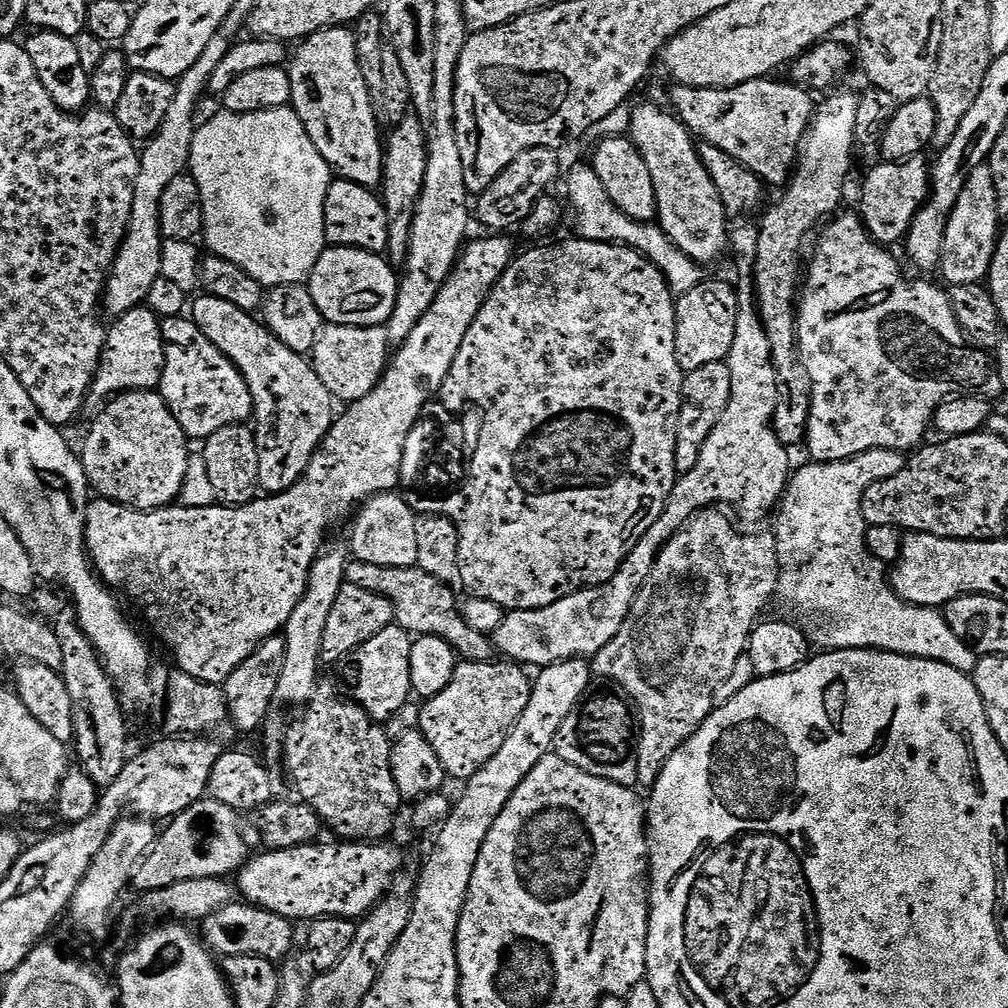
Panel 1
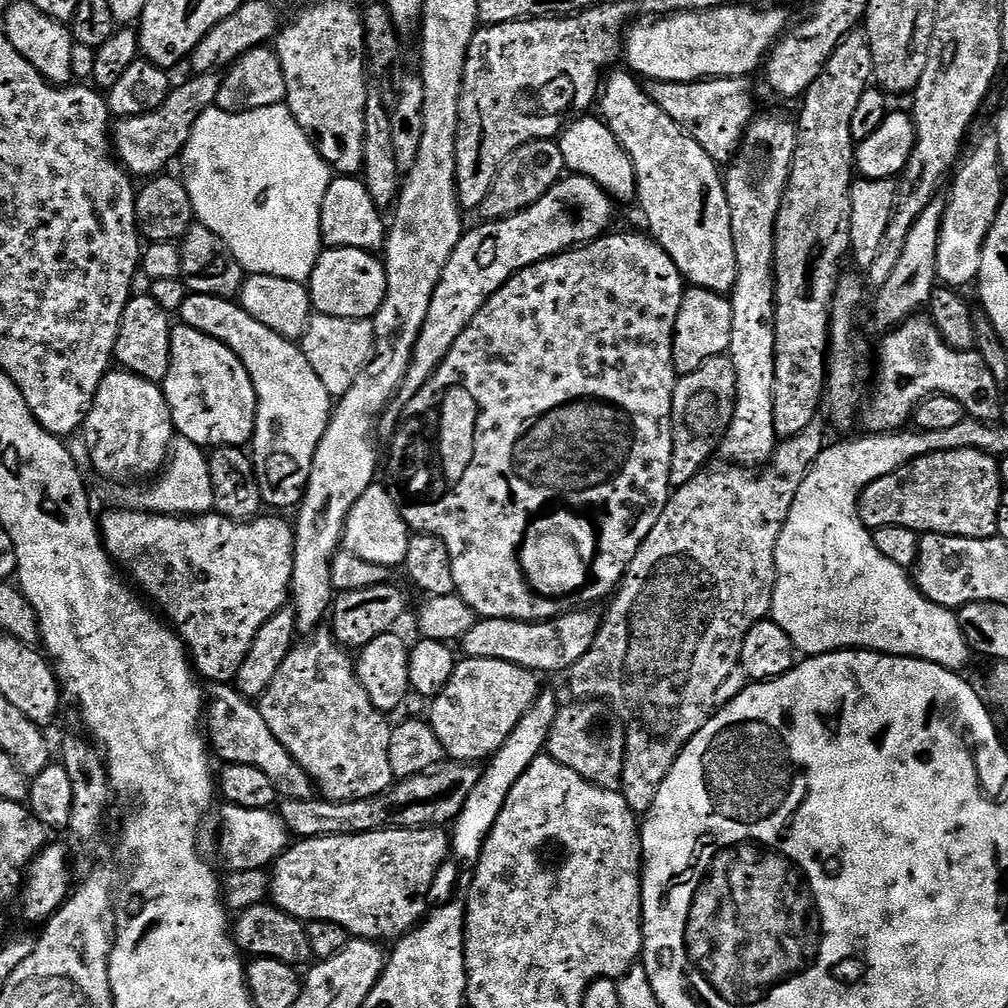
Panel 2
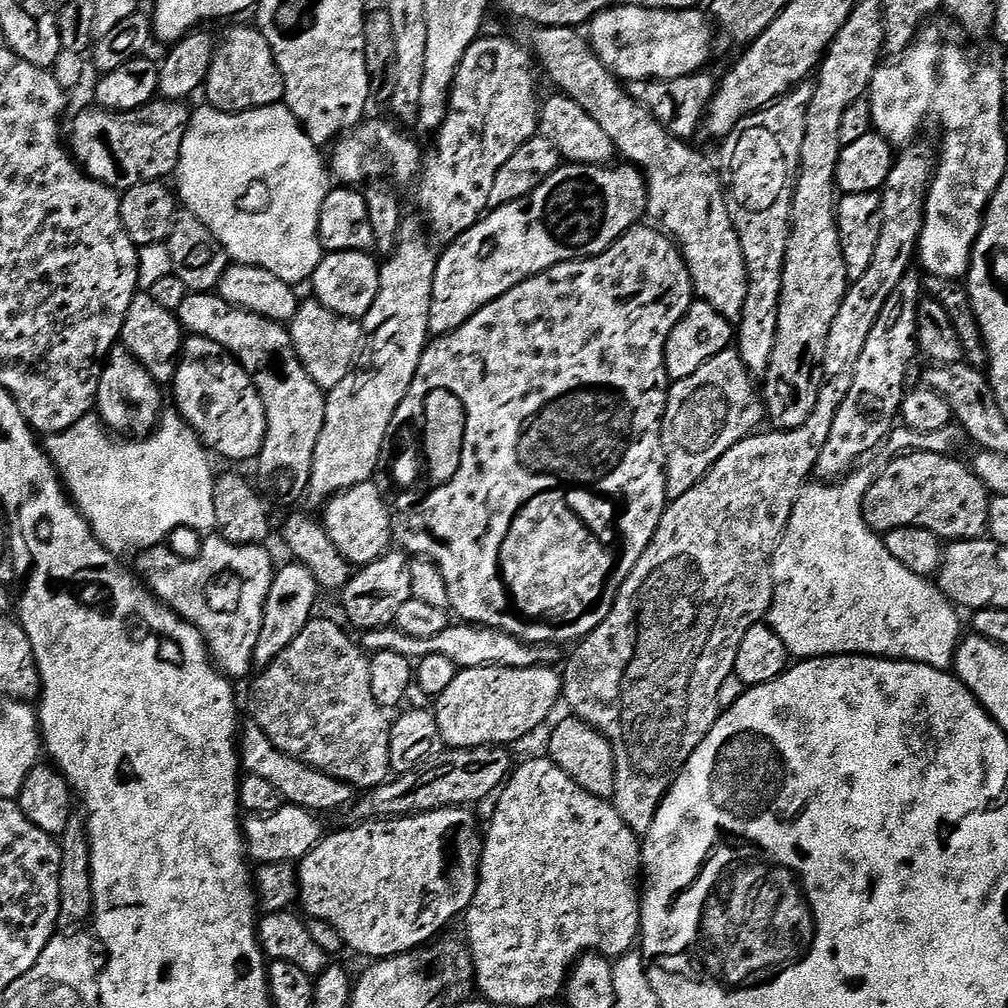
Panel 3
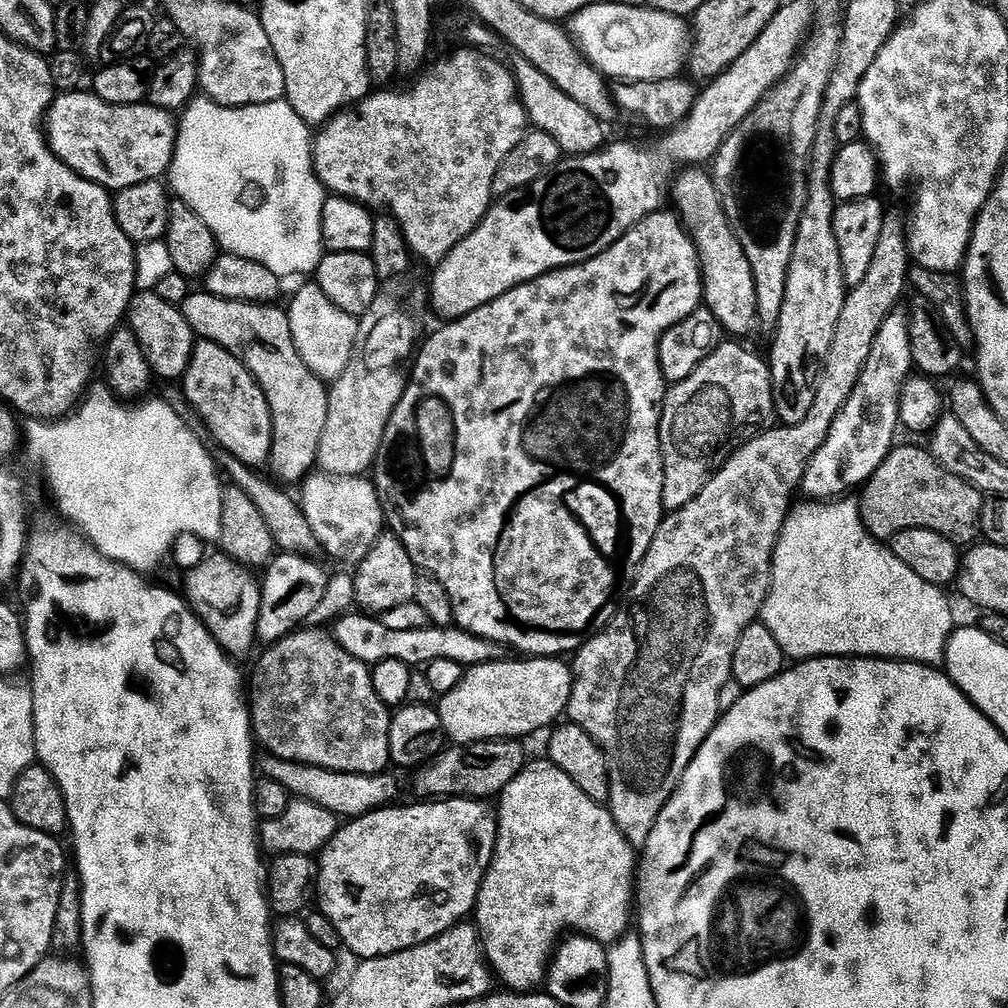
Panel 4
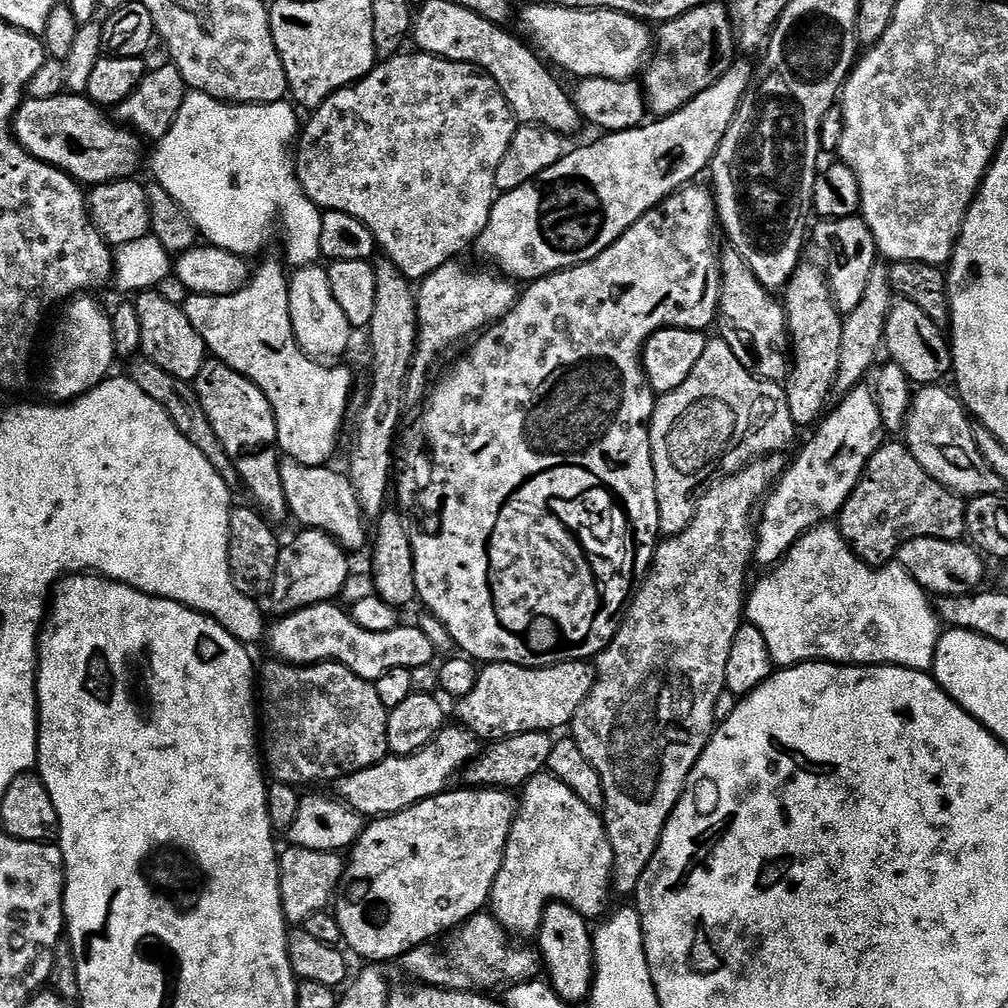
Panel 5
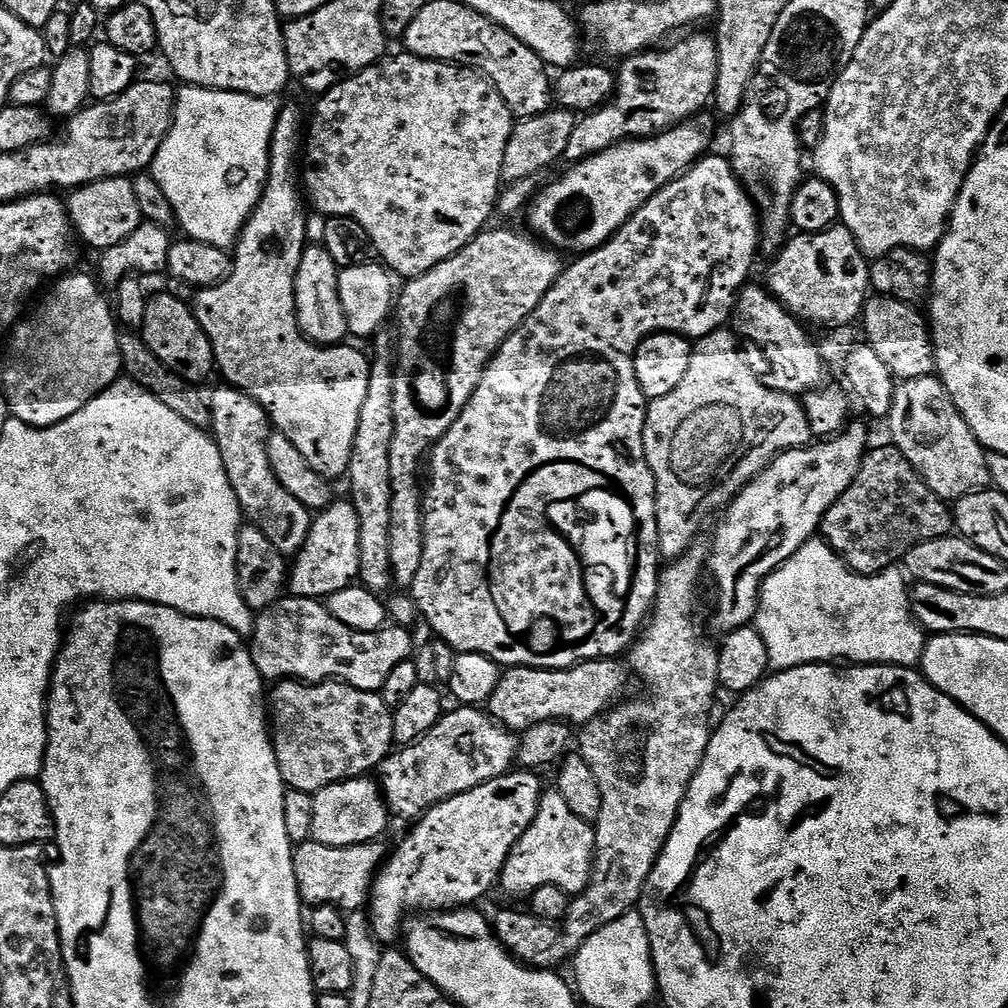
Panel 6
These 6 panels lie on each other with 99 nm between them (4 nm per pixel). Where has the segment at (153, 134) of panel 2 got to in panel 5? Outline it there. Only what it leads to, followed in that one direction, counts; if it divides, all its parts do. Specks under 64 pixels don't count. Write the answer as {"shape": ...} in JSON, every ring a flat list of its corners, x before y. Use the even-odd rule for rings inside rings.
{"shape":[[84,94,25,99,12,120,12,135,31,156,61,168,84,186,126,180,135,177,140,168,141,137,133,129,117,123]]}

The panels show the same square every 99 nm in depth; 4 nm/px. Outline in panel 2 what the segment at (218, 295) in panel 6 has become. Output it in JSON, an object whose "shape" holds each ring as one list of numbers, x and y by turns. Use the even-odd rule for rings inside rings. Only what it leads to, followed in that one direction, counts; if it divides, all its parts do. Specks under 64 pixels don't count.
{"shape":[[197,292,185,295,179,319,194,330,222,342,246,366,256,391,256,429,252,435,250,455,256,468,260,499,269,509,295,509,308,489,314,454,324,437,332,416,334,397,306,362,299,343,274,334,262,322,250,318,235,299]]}

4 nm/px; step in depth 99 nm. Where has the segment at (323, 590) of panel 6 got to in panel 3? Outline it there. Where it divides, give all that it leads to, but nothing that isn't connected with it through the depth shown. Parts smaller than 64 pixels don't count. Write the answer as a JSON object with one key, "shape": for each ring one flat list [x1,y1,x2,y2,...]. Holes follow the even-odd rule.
{"shape":[[291,563,285,568,275,569,270,594,266,594,262,630,258,630,258,646,254,646,252,659,253,665,260,670,268,668,270,662,274,662,274,658,278,658,278,654,282,654,282,650,286,650,286,646,290,646,290,642,294,642,294,638,298,638,298,634,302,634,304,627,314,619,315,612,312,611,316,608,318,595,314,574,310,574,308,567,302,563]]}

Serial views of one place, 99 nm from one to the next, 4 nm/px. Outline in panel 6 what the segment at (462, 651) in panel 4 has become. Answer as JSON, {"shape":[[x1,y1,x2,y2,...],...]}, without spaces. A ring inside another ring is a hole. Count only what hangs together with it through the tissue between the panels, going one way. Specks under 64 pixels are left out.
{"shape":[[288,594,255,617,250,637,252,661,268,682,285,679,322,684,325,680,338,680,358,690,380,692,386,678,390,678,390,670,414,656,411,634,404,628,392,627,376,632,354,630,338,622,327,603]]}

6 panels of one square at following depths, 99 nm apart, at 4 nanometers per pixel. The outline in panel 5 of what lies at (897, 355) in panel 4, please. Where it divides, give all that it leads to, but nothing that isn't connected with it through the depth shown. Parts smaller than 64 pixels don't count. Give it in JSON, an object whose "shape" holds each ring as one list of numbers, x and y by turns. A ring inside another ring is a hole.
{"shape":[[871,387,854,388,841,400,844,401,819,421,808,445,797,454,796,460,794,456,759,509,754,560,764,570,779,564,811,528,839,517,870,458,885,443,886,429]]}

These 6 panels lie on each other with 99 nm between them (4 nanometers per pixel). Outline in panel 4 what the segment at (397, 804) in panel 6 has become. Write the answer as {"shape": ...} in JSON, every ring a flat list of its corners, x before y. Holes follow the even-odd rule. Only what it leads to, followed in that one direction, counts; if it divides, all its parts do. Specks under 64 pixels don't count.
{"shape":[[268,756,263,761,262,772,267,779,274,782,282,782,286,790,297,800,314,802,330,810,338,818,355,818,365,816,367,812,373,812,379,808,387,808,392,800,400,792,400,784,389,774,350,774,338,770,326,770,322,766,310,766,299,764,289,760,279,760,276,756]]}

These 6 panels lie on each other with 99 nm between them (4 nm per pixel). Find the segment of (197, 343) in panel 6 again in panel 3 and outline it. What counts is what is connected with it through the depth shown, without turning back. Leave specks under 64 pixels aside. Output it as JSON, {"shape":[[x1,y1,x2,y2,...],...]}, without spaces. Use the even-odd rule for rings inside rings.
{"shape":[[137,291,134,302,130,302,130,310,126,310,126,322,120,331,119,343,130,350,130,354,134,354,134,358,138,358,146,370,150,370,157,384,171,385,180,365,180,351,184,348,185,339,186,333,180,326,179,315,173,309,171,312,147,291]]}

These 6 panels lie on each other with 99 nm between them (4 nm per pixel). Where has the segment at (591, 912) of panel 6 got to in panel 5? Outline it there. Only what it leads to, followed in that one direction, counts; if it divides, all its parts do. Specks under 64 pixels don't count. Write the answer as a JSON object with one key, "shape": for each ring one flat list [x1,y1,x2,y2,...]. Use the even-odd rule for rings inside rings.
{"shape":[[773,452,770,456,761,456,753,460,752,463,747,464,741,472,736,472,732,476,717,480,708,489,708,492,700,500,700,505,690,522,690,526,686,526,686,530,682,530,682,534,661,539,657,543,656,553,652,555,652,570,649,572,647,580,638,590,638,594,626,614,618,634,614,634,610,646,606,646,606,650,595,657,596,681,586,698,586,702,582,702,582,706,574,714,570,725,570,736,571,739,575,740,578,750,582,750,582,754,586,754,586,758,590,758,594,770,598,770,598,774,602,778,602,786,606,794,606,802,602,809,602,819,604,828,610,838,610,846,616,855,614,866,612,867,612,886,619,895,621,892,622,895,631,897,635,893,646,866,650,866,650,858,654,858,654,854,658,850,666,822,670,818,670,814,678,806,680,795,682,795,684,787,688,784,690,774,694,770,696,763,700,761,700,755,704,752,704,747,711,740,712,733,717,727,718,715,716,716,716,707,720,704,720,695,725,695,726,692,724,687,726,682,726,661,730,658,730,646,734,646,734,634,738,634,740,625,746,616,746,593,750,588,750,580,748,584,748,567,753,567,758,539,758,520,756,515,758,509,768,499,769,492,772,491,781,474,787,470,790,460,789,457,786,457,787,455,784,452],[481,910,465,920,455,929,448,948,432,948,431,943,412,948,404,957,402,965,421,985,429,988,447,988,449,992,480,992,530,984,542,972,542,957,535,947,527,948,527,943,517,942,491,911]]}

